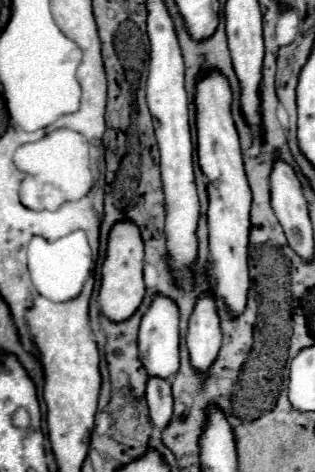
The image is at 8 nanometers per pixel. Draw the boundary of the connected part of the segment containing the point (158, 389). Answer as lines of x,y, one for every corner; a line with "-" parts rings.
148,378
146,400
150,408
150,418
158,428
164,428
172,418
172,384
164,382
164,378

